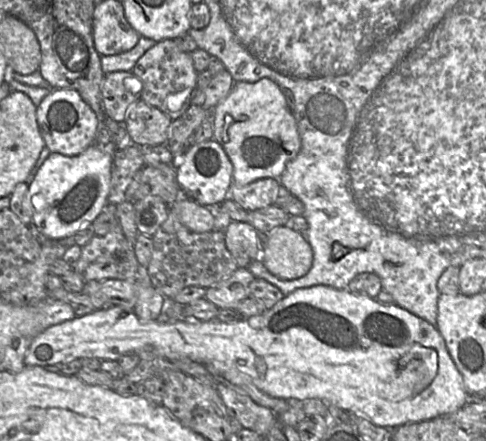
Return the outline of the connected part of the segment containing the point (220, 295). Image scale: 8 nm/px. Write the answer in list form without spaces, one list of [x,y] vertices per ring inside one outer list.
[[[239,268],[227,279],[206,289],[205,297],[219,309],[236,309],[241,301],[250,297],[250,285],[255,276],[247,268]]]

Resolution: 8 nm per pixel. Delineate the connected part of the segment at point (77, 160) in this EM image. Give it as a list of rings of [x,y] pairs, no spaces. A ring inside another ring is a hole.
[[[113,141],[106,145],[92,144],[77,156],[65,156],[53,152],[39,168],[34,180],[28,186],[27,199],[32,221],[47,238],[60,240],[73,235],[83,225],[92,224],[108,204],[114,154],[117,151]]]

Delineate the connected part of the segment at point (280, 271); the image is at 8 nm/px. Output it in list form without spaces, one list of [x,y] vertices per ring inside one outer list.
[[[284,226],[268,232],[268,243],[261,252],[261,260],[273,275],[282,280],[294,280],[305,276],[313,264],[313,250],[305,236]]]

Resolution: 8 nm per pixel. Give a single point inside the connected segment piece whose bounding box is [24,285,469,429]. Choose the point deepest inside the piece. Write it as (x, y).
(391, 367)

